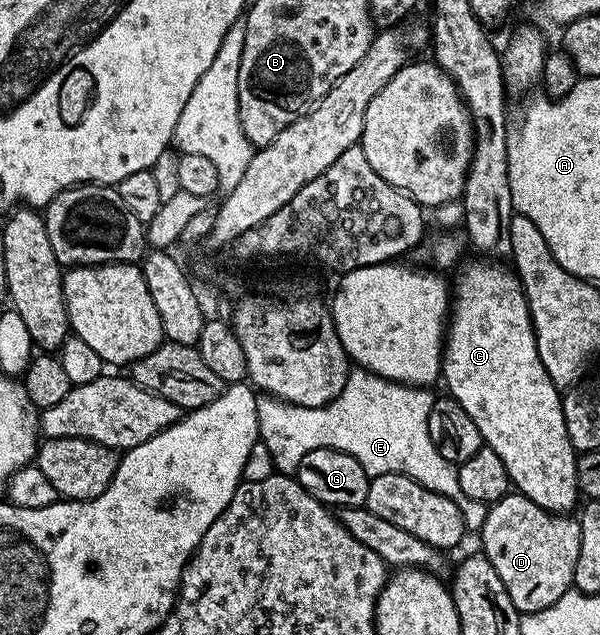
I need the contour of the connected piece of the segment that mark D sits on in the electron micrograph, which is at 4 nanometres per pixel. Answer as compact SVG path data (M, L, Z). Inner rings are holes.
M510 491L502 500L491 502L478 537L484 544L483 556L488 557L494 571L498 571L498 579L502 579L502 584L506 586L510 603L514 603L521 615L537 613L550 607L550 603L554 603L566 590L573 588L574 567L578 563L580 550L580 523L575 516L547 513L545 509L538 507L538 503L526 499L521 493Z

